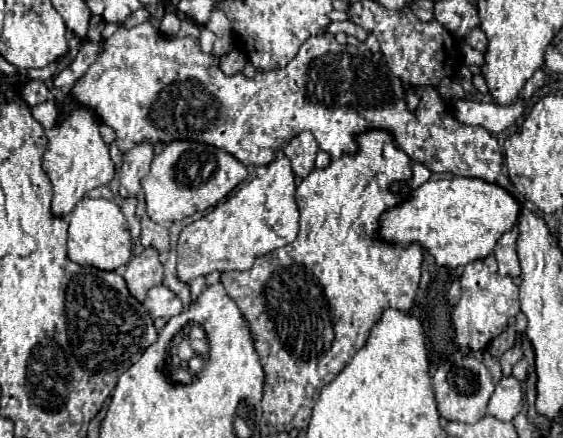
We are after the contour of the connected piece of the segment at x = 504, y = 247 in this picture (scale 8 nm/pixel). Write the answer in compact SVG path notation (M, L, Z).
M517 229L501 235L501 239L495 245L493 255L495 255L497 265L499 265L499 275L507 275L507 277L519 277L521 275L515 241L517 241Z

